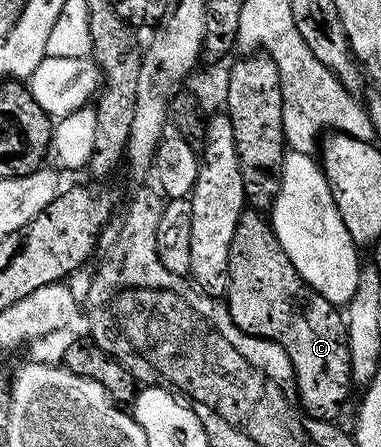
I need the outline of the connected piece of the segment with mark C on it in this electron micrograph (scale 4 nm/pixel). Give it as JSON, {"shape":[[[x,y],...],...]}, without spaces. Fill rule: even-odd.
{"shape":[[[246,210],[238,218],[238,226],[234,226],[228,267],[228,312],[246,334],[273,340],[286,350],[296,375],[300,407],[316,420],[335,421],[348,400],[348,391],[354,388],[345,317],[337,305],[322,298],[294,270],[286,250],[272,233],[271,223],[260,216],[263,215],[259,211]]]}

